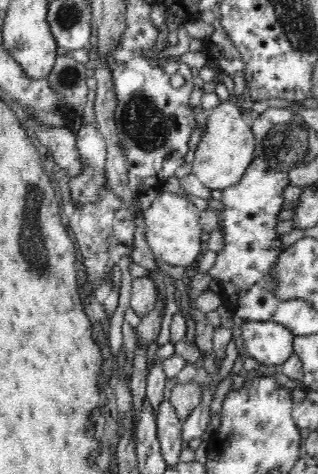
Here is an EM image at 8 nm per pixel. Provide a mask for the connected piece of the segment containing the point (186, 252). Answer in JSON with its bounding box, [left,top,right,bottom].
[142,190,202,267]

